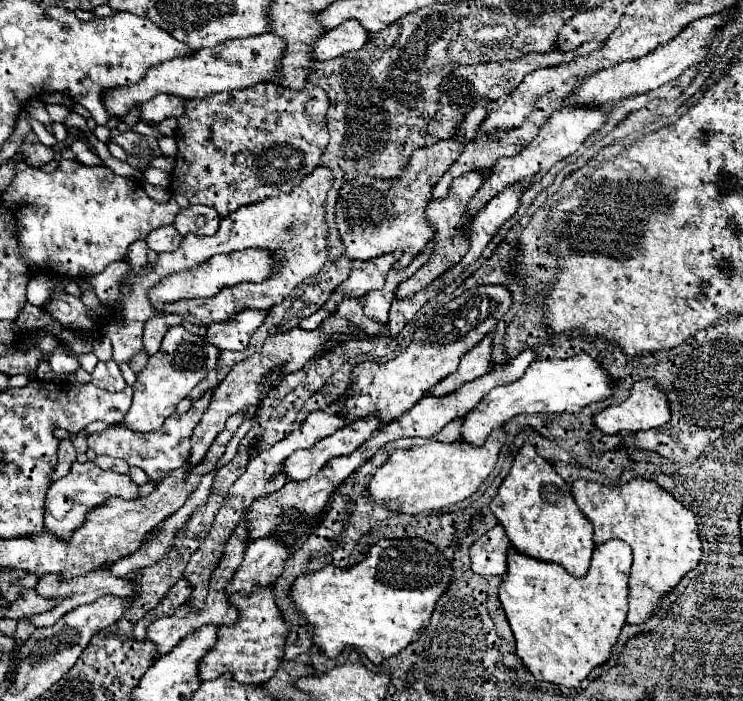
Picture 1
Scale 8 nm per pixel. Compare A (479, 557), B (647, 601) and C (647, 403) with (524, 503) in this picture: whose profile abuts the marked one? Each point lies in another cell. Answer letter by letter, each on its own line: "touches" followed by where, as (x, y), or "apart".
A: touches (506, 534)
B: touches (581, 513)
C: apart

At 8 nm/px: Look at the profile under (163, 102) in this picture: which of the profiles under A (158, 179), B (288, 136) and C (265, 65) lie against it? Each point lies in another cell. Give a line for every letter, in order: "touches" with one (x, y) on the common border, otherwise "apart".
A: apart
B: touches (183, 109)
C: touches (162, 93)

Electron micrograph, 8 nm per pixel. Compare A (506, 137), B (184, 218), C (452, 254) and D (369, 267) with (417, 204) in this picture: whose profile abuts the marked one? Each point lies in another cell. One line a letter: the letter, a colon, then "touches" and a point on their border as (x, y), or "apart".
A: touches (450, 165)
B: apart
C: touches (428, 220)
D: touches (382, 255)

